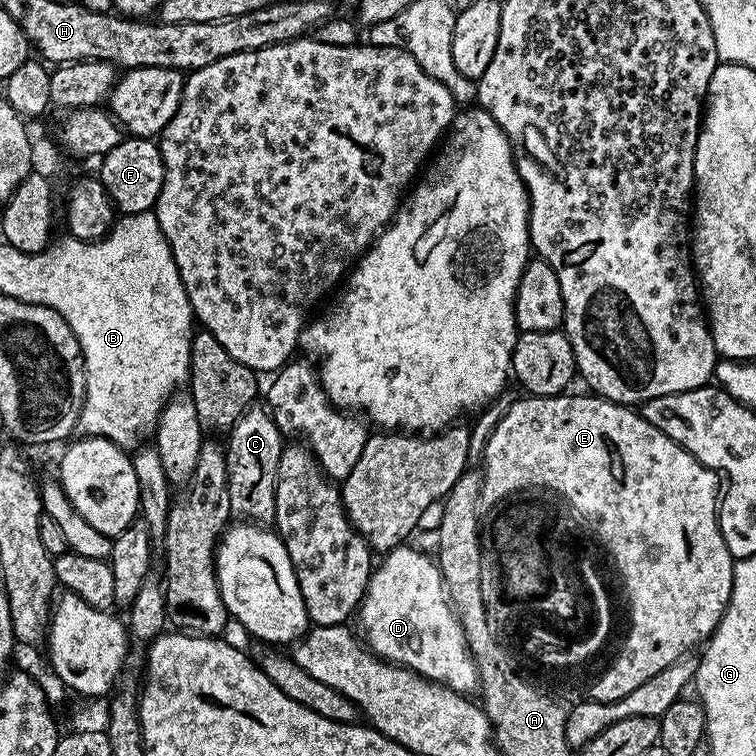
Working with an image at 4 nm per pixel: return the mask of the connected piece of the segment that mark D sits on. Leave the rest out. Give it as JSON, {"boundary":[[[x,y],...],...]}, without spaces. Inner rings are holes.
{"boundary":[[[408,547],[393,548],[381,559],[384,560],[381,564],[379,561],[375,565],[358,609],[359,635],[368,651],[381,660],[410,668],[455,692],[475,693],[480,675],[476,673],[460,618],[444,588],[439,563],[426,553]]]}

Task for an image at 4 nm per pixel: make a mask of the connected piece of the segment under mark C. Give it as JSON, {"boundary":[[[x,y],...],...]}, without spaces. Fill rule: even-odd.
{"boundary":[[[249,407],[226,432],[228,436],[228,453],[224,456],[224,468],[228,471],[226,504],[235,515],[236,512],[240,515],[237,517],[245,521],[272,522],[276,518],[276,471],[280,456],[286,447],[286,440],[280,427],[272,421],[267,411],[263,407],[256,407]]]}

